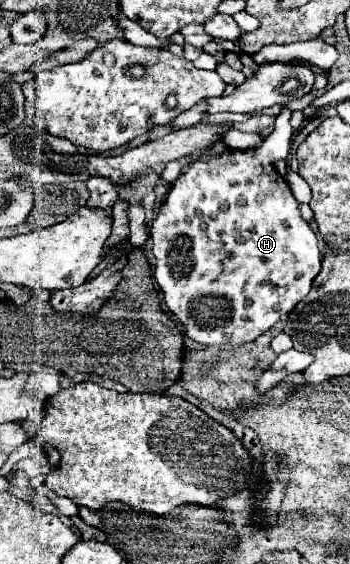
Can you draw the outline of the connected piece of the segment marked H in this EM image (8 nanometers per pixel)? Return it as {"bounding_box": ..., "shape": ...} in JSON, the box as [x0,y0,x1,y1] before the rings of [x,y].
{"bounding_box":[150,109,320,347],"shape":[[[282,109],[280,115],[276,117],[276,127],[274,131],[264,139],[260,149],[254,149],[250,153],[222,153],[218,157],[214,157],[212,161],[196,161],[190,165],[190,169],[186,173],[182,173],[170,187],[170,193],[166,197],[166,201],[162,203],[162,207],[158,209],[156,219],[152,221],[150,227],[150,235],[154,241],[154,257],[156,257],[156,269],[154,269],[154,279],[160,287],[160,291],[164,293],[164,301],[168,305],[168,309],[176,315],[176,319],[180,321],[180,325],[184,327],[184,333],[194,339],[200,345],[218,345],[218,347],[240,347],[244,343],[254,341],[256,337],[260,337],[262,333],[266,333],[268,329],[272,329],[284,315],[288,315],[296,303],[300,303],[312,285],[312,279],[318,275],[320,271],[320,247],[318,247],[318,239],[314,229],[302,219],[300,211],[298,211],[298,203],[288,187],[288,183],[284,181],[282,175],[278,175],[276,171],[276,161],[286,159],[290,153],[290,143],[292,143],[292,127],[290,127],[290,117],[292,111],[290,109]]]}

